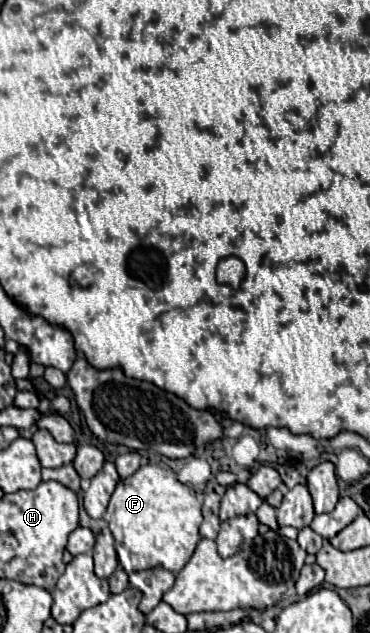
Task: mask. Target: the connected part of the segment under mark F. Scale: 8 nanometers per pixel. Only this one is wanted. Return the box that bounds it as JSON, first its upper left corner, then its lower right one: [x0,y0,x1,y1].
[103,464,202,572]

